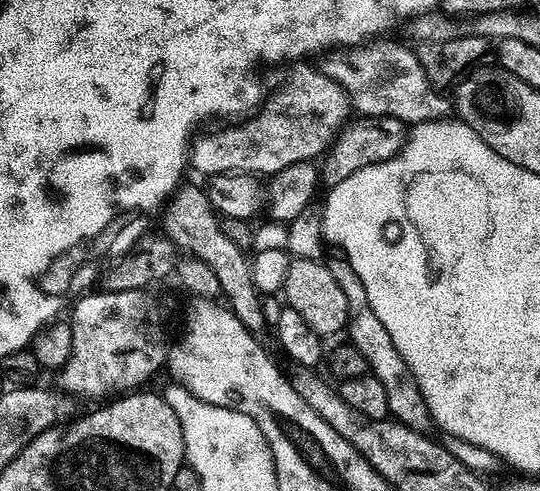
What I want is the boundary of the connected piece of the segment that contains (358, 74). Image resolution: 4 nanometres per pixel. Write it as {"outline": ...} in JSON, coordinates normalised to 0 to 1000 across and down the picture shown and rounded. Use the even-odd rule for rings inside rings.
{"outline":[[[691,77],[681,86],[661,86],[652,94],[624,94],[600,108],[602,124],[593,126],[591,138],[606,159],[613,159],[641,187],[646,210],[661,220],[670,238],[722,236],[744,246],[752,257],[781,253],[785,244],[813,244],[830,238],[835,228],[835,204],[804,179],[783,134],[776,126],[774,108],[735,81]]]}

